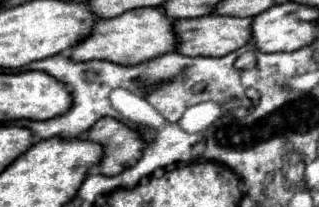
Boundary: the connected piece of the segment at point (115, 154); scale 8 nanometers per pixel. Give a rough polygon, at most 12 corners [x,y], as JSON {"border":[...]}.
{"border":[[114,118],[84,138],[104,148],[98,170],[116,176],[142,154],[140,136]]}

